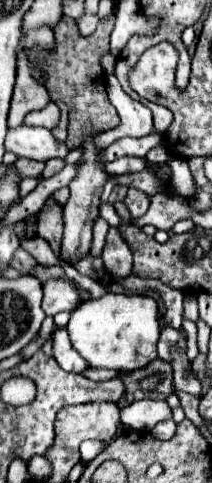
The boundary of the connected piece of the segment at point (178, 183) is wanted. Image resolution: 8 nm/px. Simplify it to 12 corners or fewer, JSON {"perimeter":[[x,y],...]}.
{"perimeter":[[169,158],[171,184],[185,200],[195,198],[187,160]]}

